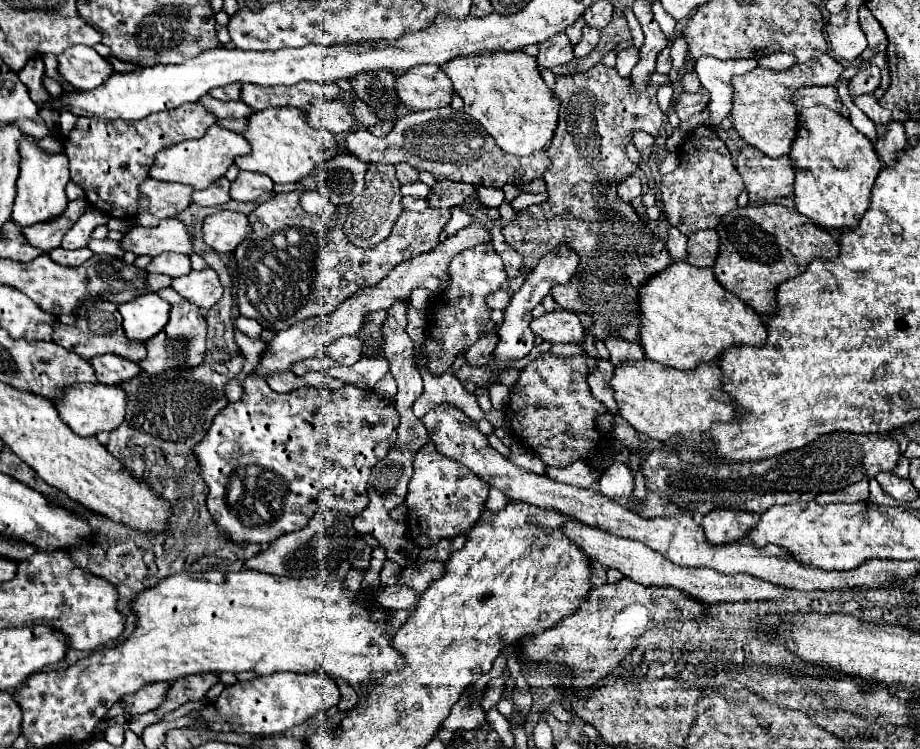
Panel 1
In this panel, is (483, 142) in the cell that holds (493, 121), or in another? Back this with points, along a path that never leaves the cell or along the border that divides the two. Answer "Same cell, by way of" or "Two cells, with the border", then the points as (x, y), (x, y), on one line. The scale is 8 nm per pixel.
Two cells, with the border (463, 109), (466, 111), (466, 114), (478, 120), (486, 129), (486, 132), (494, 138), (496, 144), (508, 154), (529, 156), (538, 150), (548, 148)

